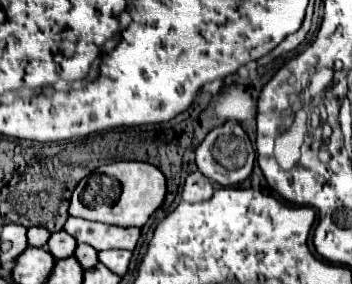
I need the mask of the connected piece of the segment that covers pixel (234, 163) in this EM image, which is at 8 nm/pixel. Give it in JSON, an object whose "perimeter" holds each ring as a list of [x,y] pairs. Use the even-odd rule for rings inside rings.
{"perimeter":[[[224,123],[222,127],[216,127],[212,129],[206,139],[200,143],[200,147],[196,149],[196,165],[198,165],[198,171],[212,179],[214,183],[222,185],[222,187],[236,187],[238,183],[246,181],[252,173],[252,167],[254,167],[254,159],[256,159],[256,151],[250,143],[250,139],[244,139],[248,137],[244,133],[244,129],[238,125],[238,123]]]}

